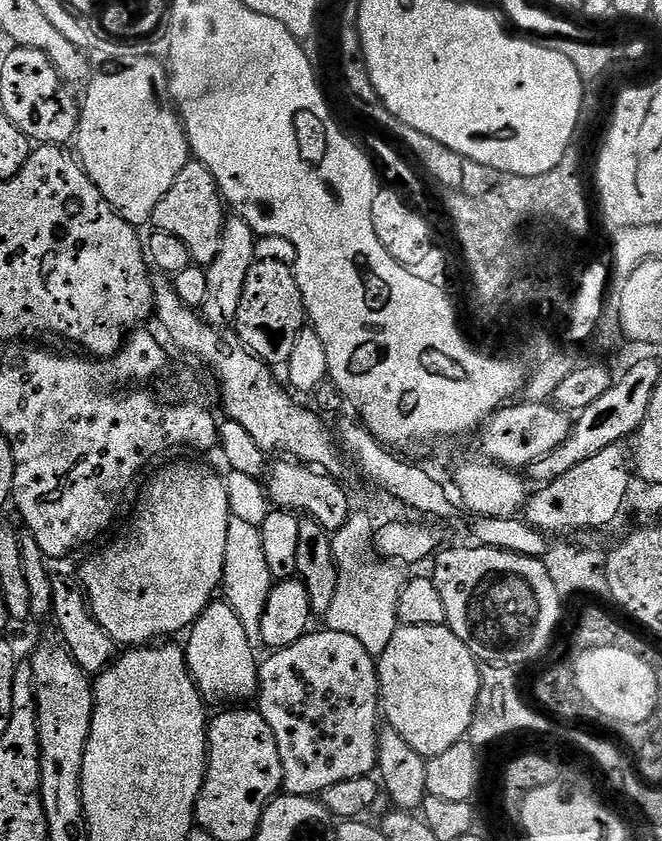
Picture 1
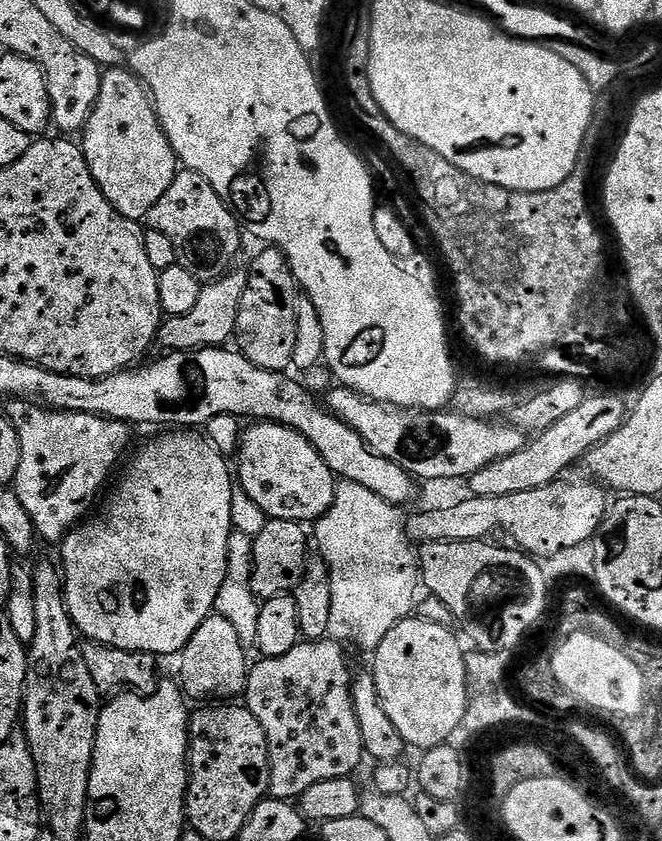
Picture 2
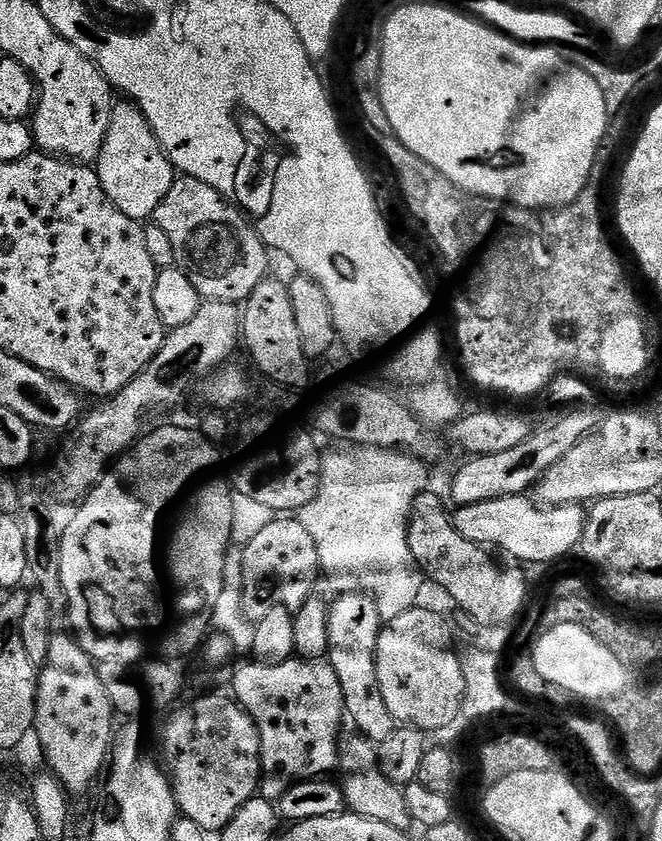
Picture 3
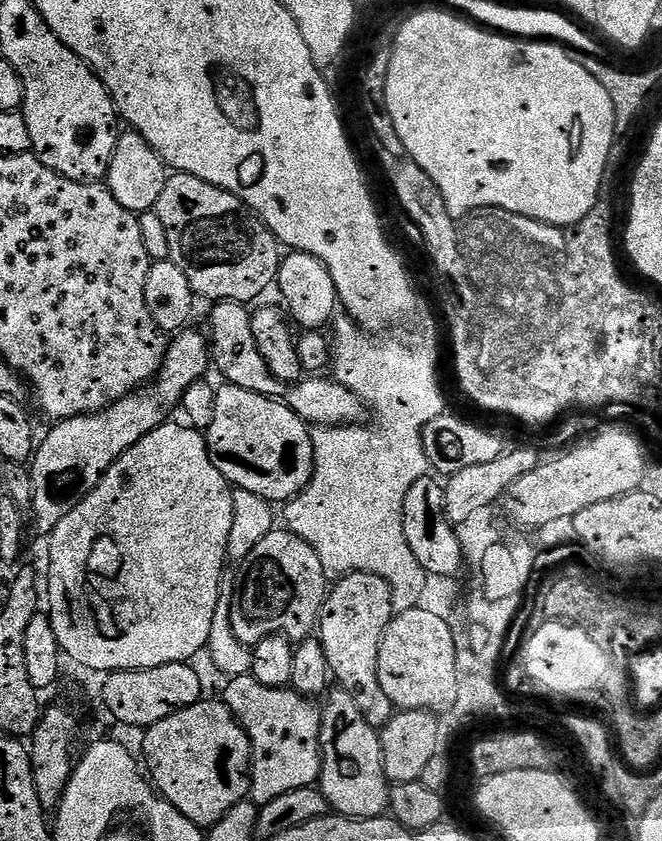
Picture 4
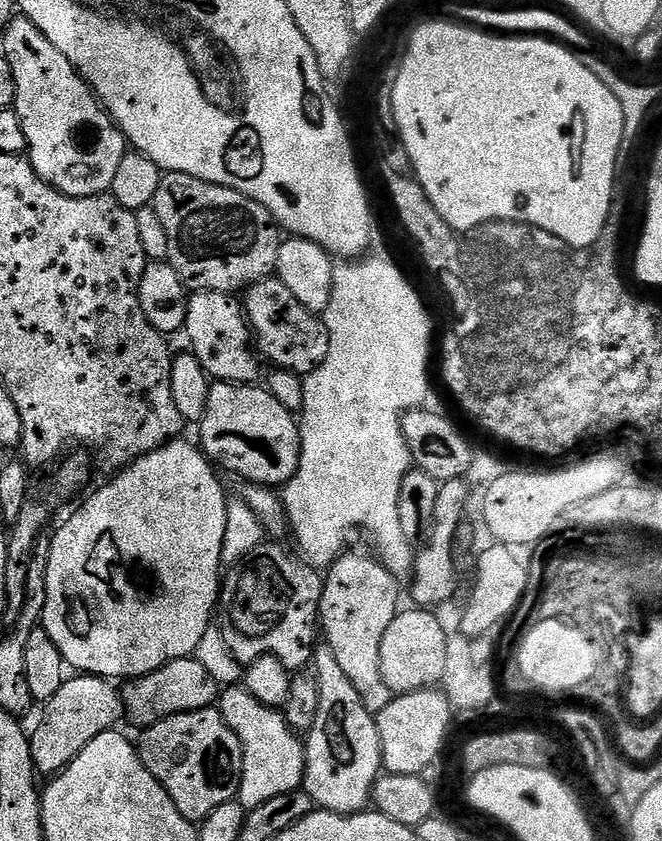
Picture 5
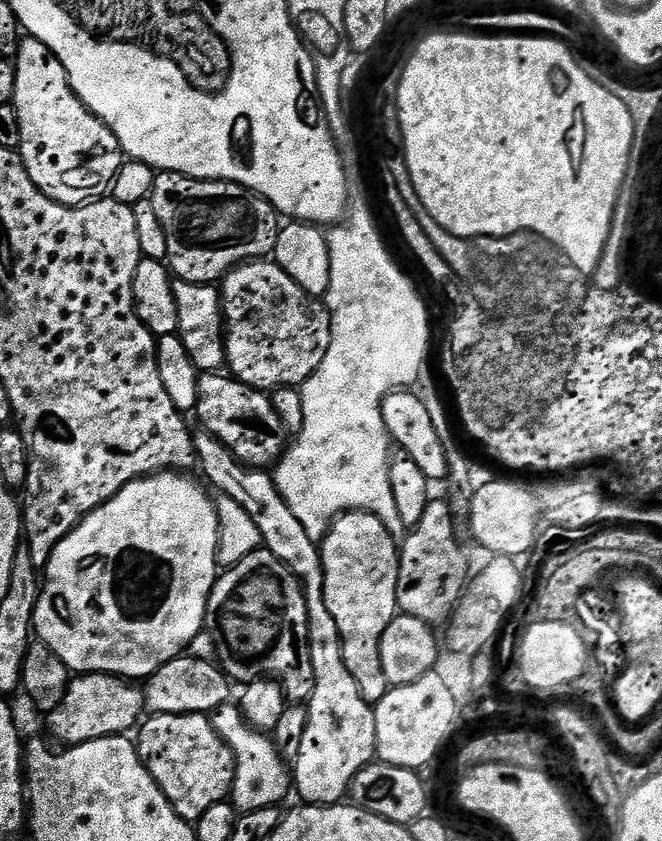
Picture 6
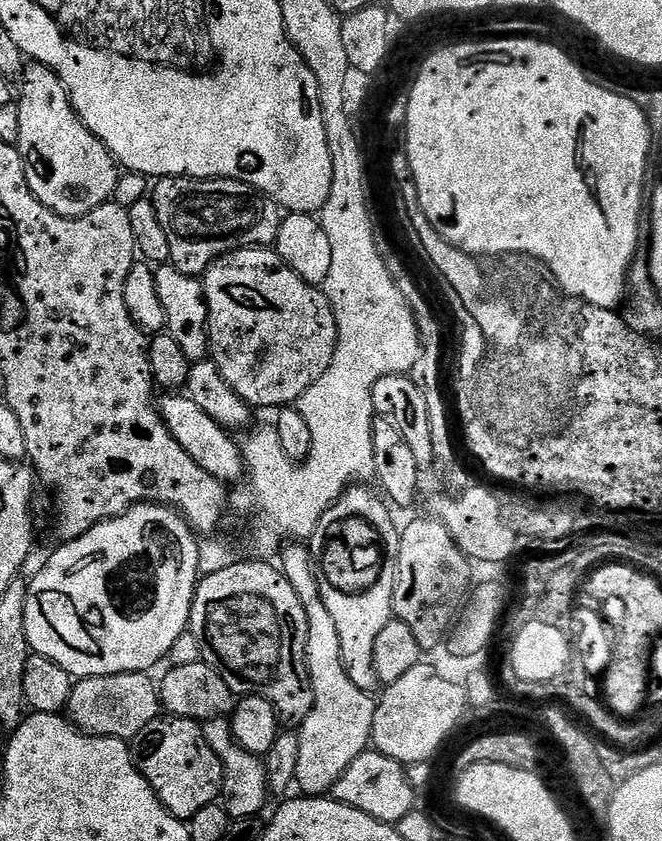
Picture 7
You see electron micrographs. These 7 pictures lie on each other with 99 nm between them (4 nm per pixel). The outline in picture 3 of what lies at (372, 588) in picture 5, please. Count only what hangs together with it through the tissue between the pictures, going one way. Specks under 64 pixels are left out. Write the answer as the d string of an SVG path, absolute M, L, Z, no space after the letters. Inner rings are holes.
M345 592L337 595L328 609L330 618L330 646L326 662L338 674L338 686L342 686L344 711L349 721L356 723L355 731L379 746L394 734L398 721L386 707L382 698L382 686L378 686L376 651L382 621L378 606L365 592Z

